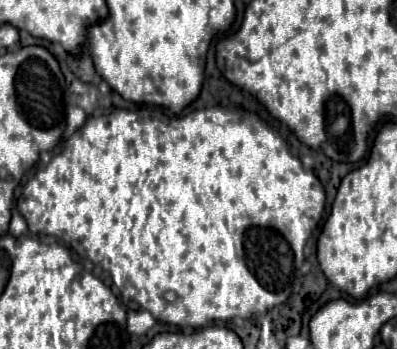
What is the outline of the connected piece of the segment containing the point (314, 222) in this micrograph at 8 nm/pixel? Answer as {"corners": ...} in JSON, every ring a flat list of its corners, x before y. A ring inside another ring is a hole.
{"corners":[[219,107,197,109,181,117,167,117,159,109,125,111,115,109,111,115,91,117,79,131,75,131,61,153,57,153,49,165,37,171,23,187,23,195,17,201,19,213,25,217,31,235,53,235,69,245,81,259,89,259,105,273,111,275,115,287,121,291,121,301,127,309,149,311,157,321,171,323,175,327,203,327,211,321,231,321,235,317,251,319,279,305,285,305,297,289,297,281,303,279,301,267,305,261,305,245,313,229,319,225,325,209,325,191,313,171,305,171,301,161,293,157,287,143,275,135,259,117,251,113,225,111],[165,291,177,293,177,303,161,299]]}

